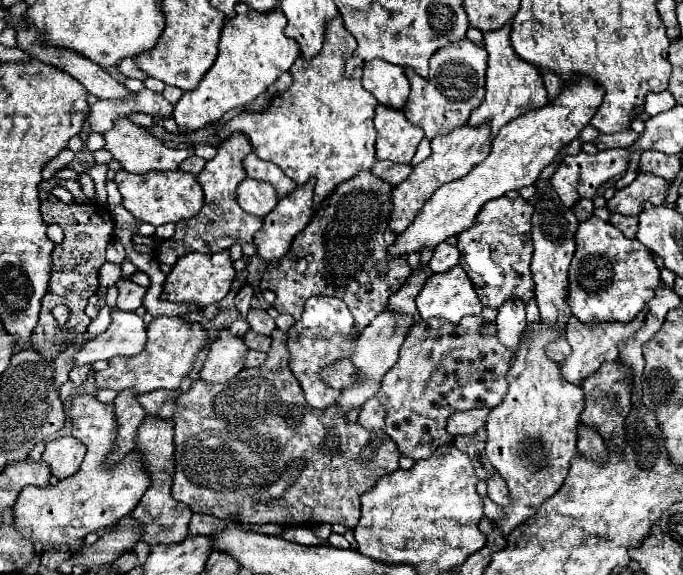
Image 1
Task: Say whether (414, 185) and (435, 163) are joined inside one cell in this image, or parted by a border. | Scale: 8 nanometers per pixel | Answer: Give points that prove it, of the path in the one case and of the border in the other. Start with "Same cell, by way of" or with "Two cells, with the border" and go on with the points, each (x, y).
Same cell, by way of (422, 173)

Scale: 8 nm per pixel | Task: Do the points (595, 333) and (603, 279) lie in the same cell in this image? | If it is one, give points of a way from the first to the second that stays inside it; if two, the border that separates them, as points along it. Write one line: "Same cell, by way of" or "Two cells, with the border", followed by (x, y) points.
Two cells, with the border (571, 315), (576, 316), (578, 320), (586, 324), (591, 324), (592, 322), (604, 323), (614, 320), (628, 323), (634, 320), (640, 310), (647, 307)

